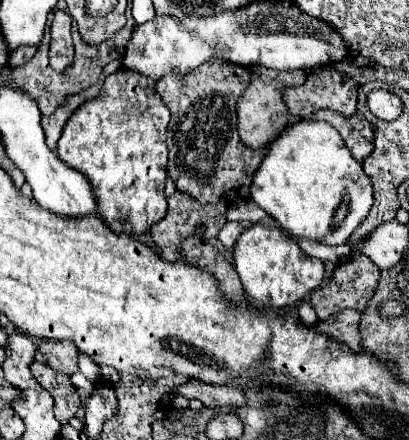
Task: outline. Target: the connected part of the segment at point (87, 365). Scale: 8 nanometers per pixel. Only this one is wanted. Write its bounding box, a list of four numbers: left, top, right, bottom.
[79,356,101,382]

